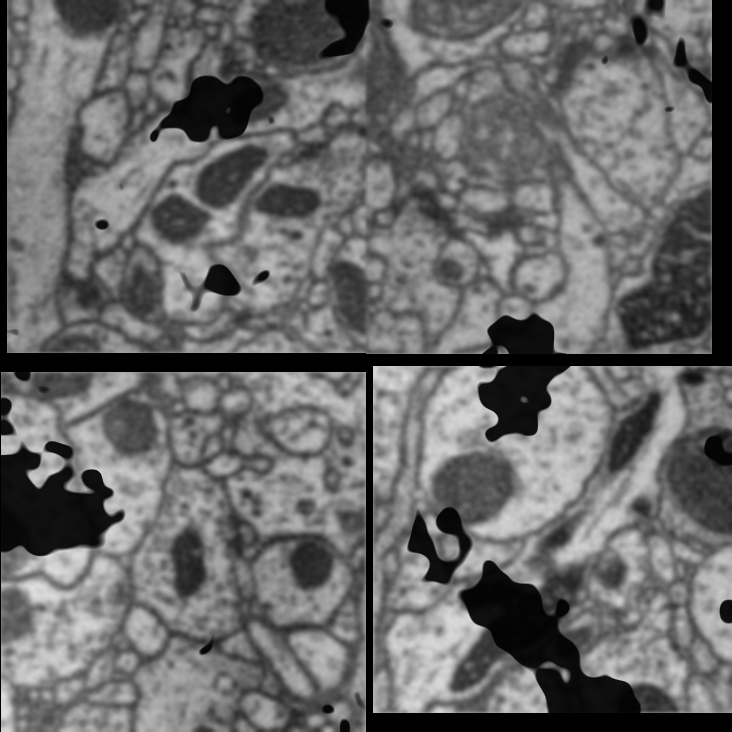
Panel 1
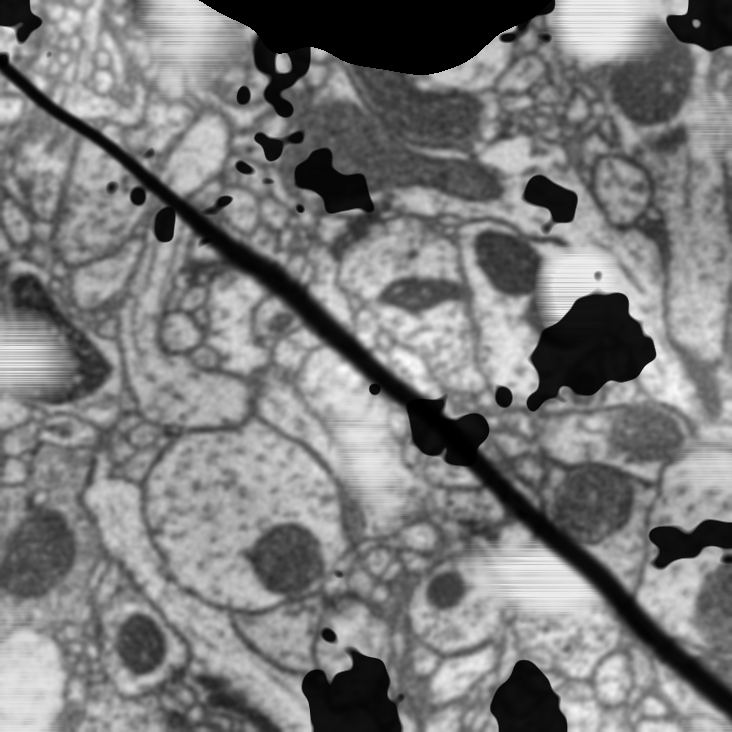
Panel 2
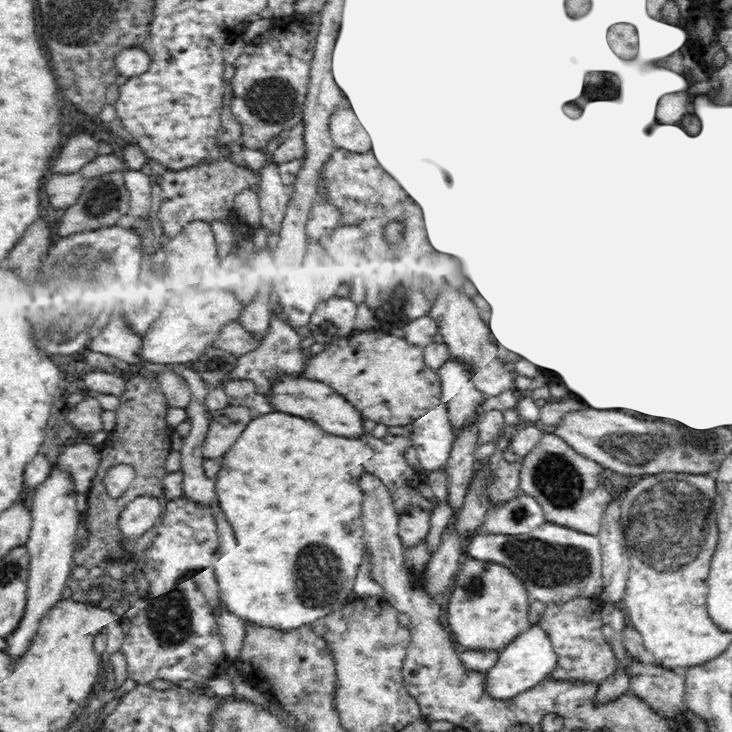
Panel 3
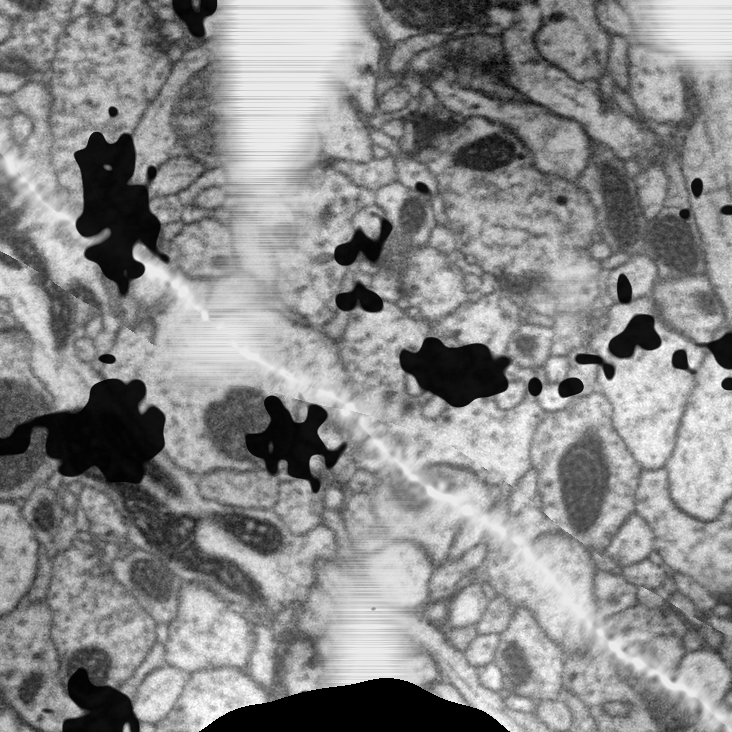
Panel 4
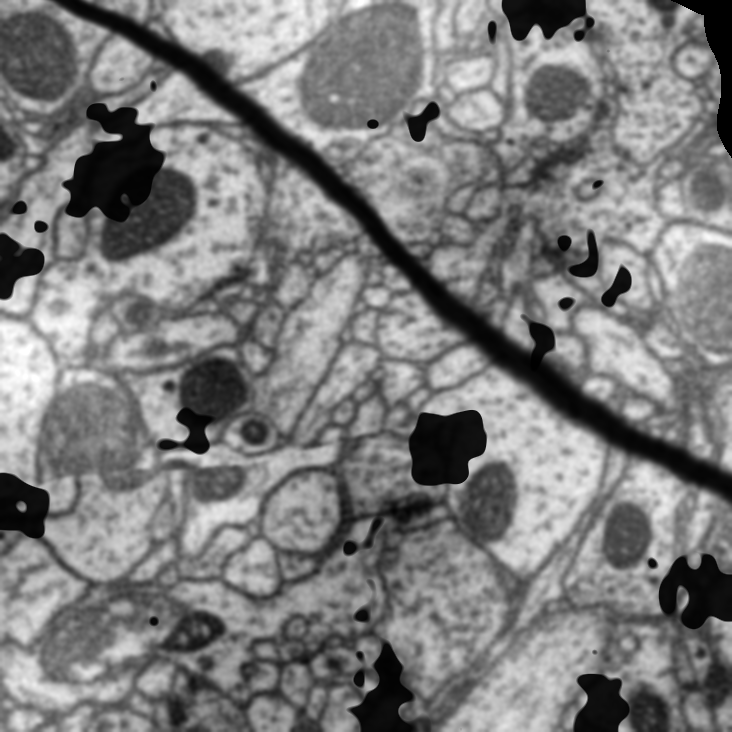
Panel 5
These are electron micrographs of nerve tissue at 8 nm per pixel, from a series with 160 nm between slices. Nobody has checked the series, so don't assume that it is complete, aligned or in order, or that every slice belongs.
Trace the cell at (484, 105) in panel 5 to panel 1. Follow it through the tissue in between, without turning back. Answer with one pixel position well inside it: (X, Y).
(449, 134)

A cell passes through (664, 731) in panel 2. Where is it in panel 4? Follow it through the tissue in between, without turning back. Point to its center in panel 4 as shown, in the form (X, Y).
(613, 594)

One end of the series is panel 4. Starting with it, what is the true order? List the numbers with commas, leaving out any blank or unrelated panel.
4, 1, 2, 3, 5

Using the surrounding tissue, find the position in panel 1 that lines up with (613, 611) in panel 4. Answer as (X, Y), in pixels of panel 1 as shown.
(137, 702)

